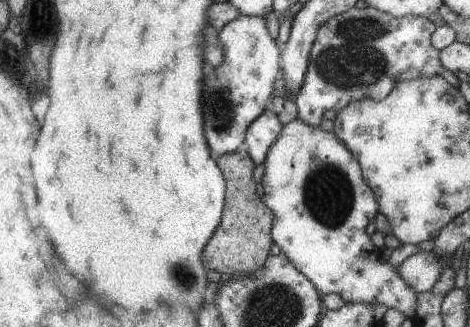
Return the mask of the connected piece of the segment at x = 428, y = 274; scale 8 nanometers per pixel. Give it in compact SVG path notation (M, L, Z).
M419 251L401 261L396 271L415 293L425 293L437 281L441 261L433 255L433 251Z

